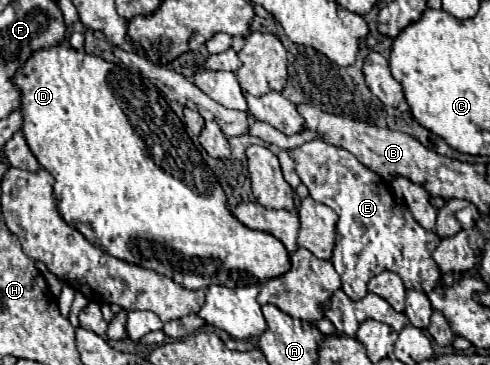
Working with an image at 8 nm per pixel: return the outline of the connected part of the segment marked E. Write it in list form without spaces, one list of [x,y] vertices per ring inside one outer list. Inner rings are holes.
[[[320,139],[304,143],[290,153],[296,161],[296,173],[308,187],[310,197],[338,213],[332,265],[342,279],[342,291],[350,299],[362,299],[368,281],[382,271],[398,273],[408,289],[430,293],[436,287],[440,269],[432,261],[432,251],[440,239],[436,233],[422,229],[416,221],[408,221],[402,207],[400,211],[396,209],[394,197],[380,175],[360,165],[346,149],[336,149]]]

